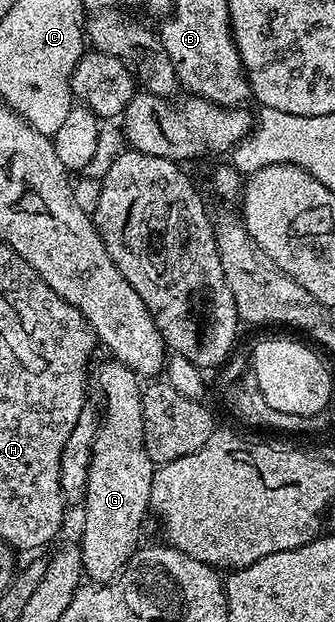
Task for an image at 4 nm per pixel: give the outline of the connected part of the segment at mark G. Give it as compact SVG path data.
M107 360L107 363L99 370L99 390L103 393L103 414L101 410L101 417L98 419L95 432L95 443L91 446L91 467L89 468L89 480L87 481L87 495L84 496L81 503L81 509L83 509L83 535L77 539L77 545L83 557L83 573L95 584L114 582L119 577L119 573L127 567L127 561L135 555L136 550L140 549L139 529L143 526L143 517L149 514L153 476L157 469L156 463L152 462L149 452L145 448L145 440L143 439L143 390L141 389L139 375L132 372L127 366L122 366L119 362Z

